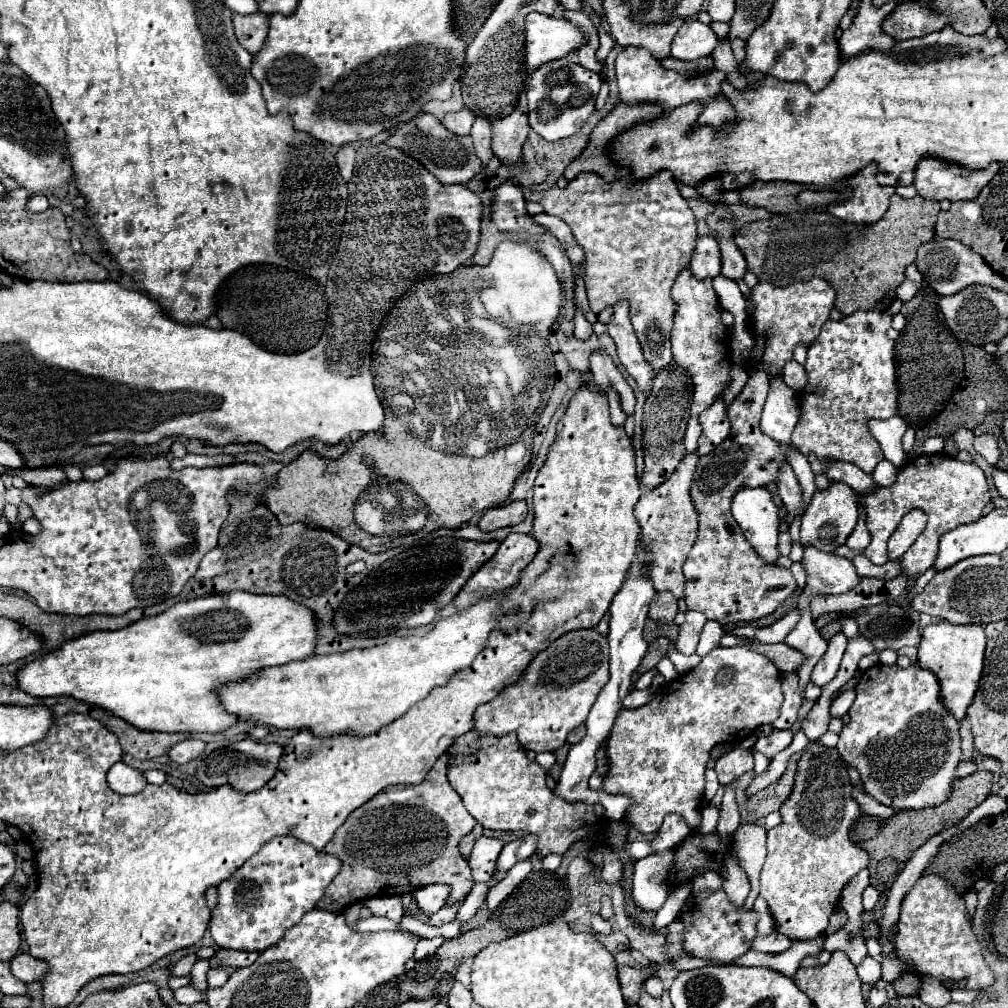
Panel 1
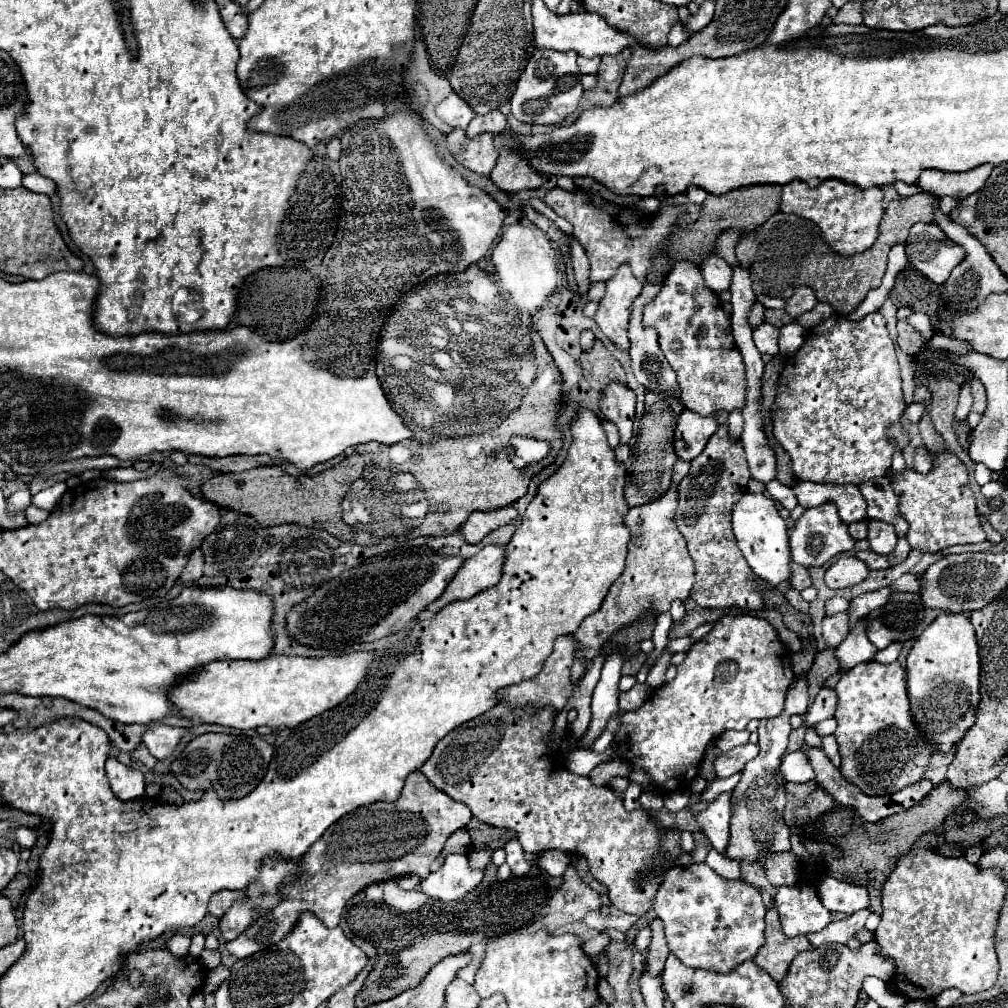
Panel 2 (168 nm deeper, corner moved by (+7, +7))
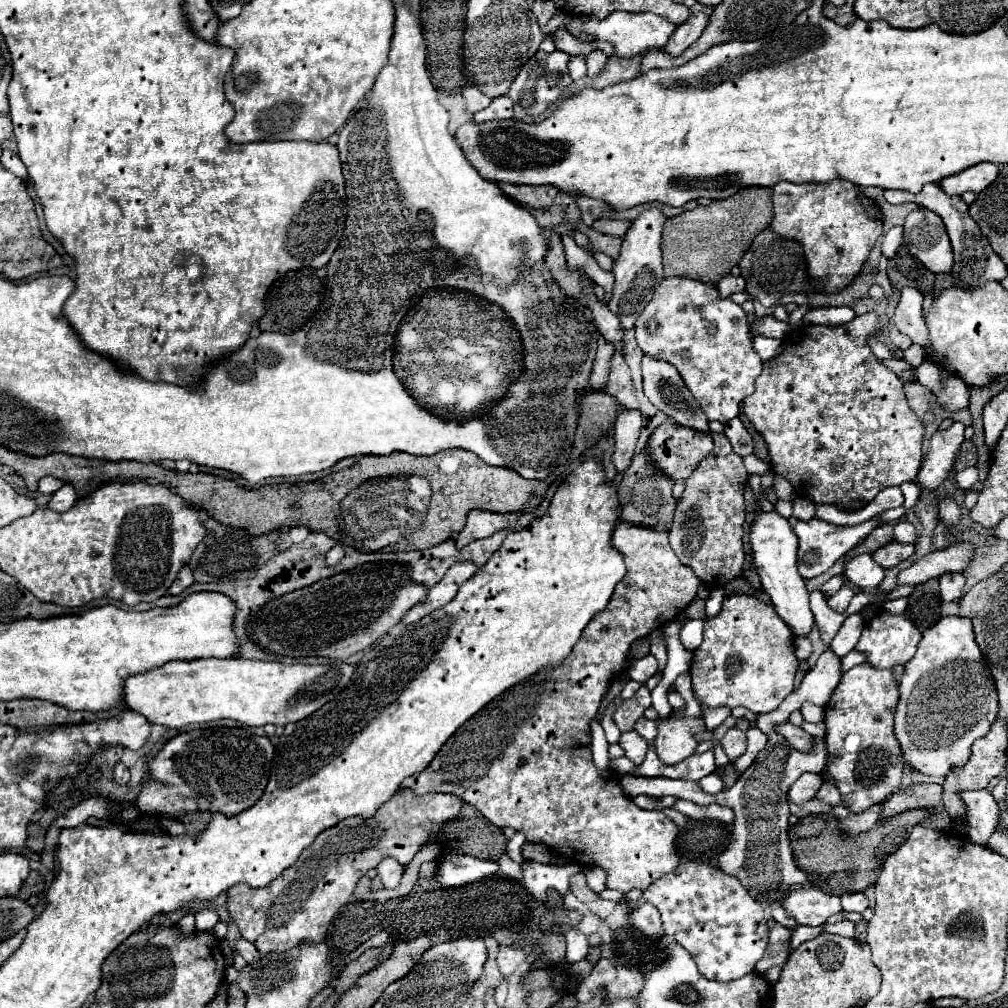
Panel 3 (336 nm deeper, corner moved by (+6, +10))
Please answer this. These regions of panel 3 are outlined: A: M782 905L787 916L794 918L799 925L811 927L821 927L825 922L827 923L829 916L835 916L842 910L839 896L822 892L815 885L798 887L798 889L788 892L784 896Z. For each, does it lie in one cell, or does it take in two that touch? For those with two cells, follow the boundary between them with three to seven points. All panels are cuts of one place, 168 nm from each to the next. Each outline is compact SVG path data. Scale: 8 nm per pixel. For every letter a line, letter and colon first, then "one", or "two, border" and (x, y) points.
A: one

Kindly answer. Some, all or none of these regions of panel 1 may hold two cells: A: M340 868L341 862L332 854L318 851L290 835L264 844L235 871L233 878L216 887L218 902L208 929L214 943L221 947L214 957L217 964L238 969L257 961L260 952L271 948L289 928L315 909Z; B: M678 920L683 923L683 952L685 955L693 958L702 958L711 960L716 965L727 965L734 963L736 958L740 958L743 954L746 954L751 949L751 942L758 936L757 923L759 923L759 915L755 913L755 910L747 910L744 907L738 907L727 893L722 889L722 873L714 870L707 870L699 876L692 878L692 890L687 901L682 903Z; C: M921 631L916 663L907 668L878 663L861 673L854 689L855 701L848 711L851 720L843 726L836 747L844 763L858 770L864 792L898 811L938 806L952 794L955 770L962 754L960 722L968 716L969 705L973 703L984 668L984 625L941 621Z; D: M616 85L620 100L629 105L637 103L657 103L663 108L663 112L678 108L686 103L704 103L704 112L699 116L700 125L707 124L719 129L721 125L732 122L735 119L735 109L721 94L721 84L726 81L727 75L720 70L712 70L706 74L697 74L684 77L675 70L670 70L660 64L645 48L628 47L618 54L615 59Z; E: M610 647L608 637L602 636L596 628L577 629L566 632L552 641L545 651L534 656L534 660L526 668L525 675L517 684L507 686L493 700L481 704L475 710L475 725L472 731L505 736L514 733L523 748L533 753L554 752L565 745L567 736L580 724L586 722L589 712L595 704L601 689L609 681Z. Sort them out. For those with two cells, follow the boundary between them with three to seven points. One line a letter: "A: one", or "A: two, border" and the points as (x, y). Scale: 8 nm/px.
A: two, border (221, 949), (234, 948), (237, 950), (256, 950), (259, 952)
B: two, border (721, 889), (702, 890), (691, 894)
C: two, border (915, 664), (928, 669), (935, 676), (938, 682), (940, 699), (944, 707), (959, 722)
D: one
E: one

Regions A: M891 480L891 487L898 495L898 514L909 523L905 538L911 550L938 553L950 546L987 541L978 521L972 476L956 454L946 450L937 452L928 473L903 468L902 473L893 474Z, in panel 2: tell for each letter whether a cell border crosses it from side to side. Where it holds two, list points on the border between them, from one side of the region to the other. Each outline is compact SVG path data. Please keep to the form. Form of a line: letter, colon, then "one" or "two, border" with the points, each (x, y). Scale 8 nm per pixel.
A: one

